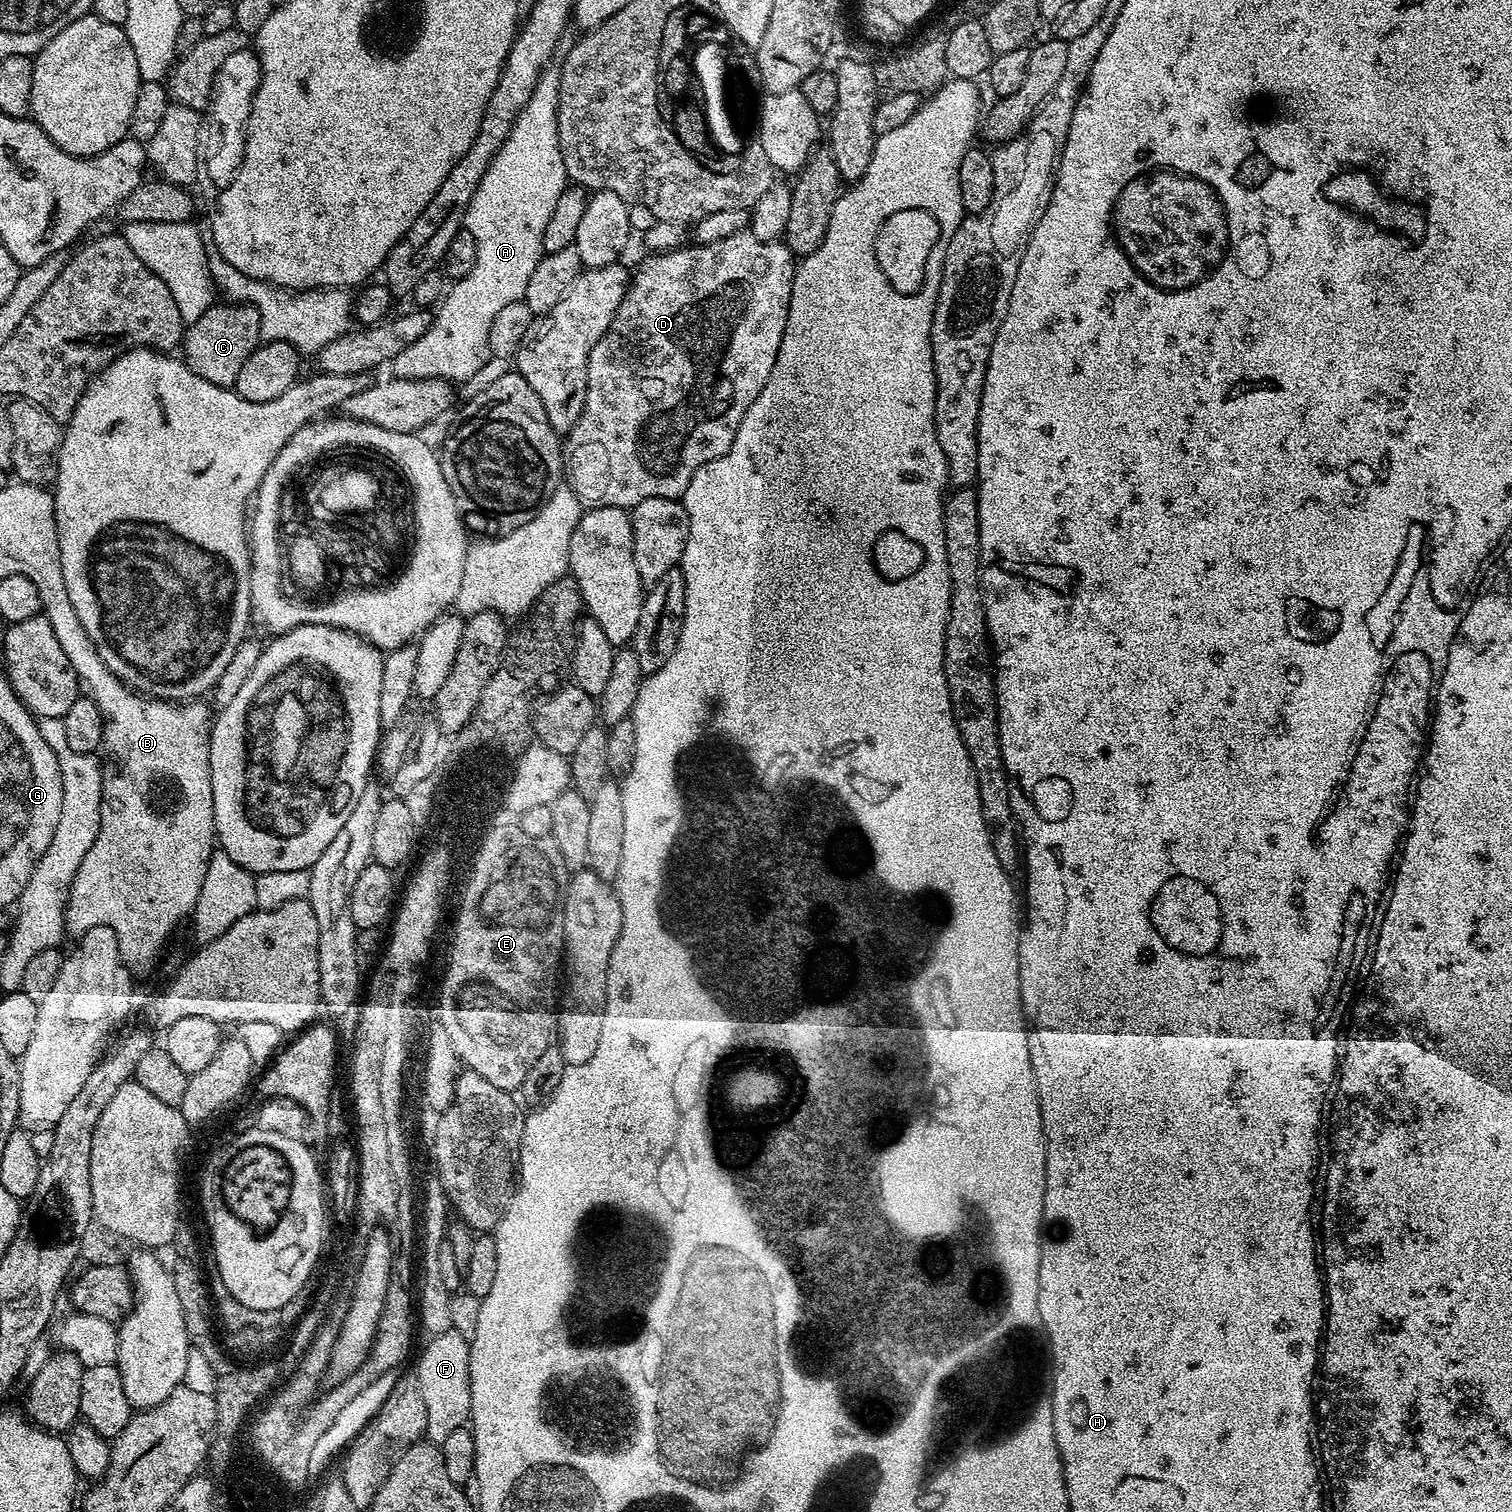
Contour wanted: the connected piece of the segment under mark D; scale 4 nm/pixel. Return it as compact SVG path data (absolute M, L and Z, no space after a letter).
M745 230L718 242L685 246L675 252L661 252L647 258L649 260L642 261L640 269L631 277L622 306L618 306L606 334L602 334L594 350L590 350L586 406L562 444L562 468L566 473L567 486L585 505L597 508L631 510L638 502L646 502L646 498L680 500L686 486L690 486L690 478L694 478L694 470L730 450L734 434L738 434L738 426L742 426L742 414L746 414L746 410L750 410L750 402L762 394L762 386L766 386L766 378L770 378L770 370L774 370L774 358L778 358L778 346L782 346L782 334L790 314L790 294L798 260L787 244L780 240L762 242L762 238L754 238L752 231Z

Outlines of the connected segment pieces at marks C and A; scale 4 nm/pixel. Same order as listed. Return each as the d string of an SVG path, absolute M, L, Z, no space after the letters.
M216 302L202 318L198 318L198 322L185 327L182 359L198 378L206 378L206 382L219 388L232 388L246 358L250 358L260 343L259 311L256 308L249 304Z
M552 66L543 69L536 88L530 94L530 102L526 102L526 106L518 114L506 142L490 162L486 174L482 174L482 182L478 182L478 190L474 190L474 196L470 198L464 215L463 227L474 234L474 242L478 246L478 262L474 270L466 274L466 278L455 281L447 289L446 295L435 309L430 330L426 330L426 334L418 338L414 346L402 350L402 354L391 361L390 368L393 368L396 376L407 376L410 380L468 380L490 357L487 335L490 334L490 324L497 317L498 310L505 308L510 302L524 299L526 282L530 282L534 266L538 266L540 257L545 253L542 234L546 234L546 222L550 222L550 214L569 183L558 147L556 112L559 93L559 71Z

